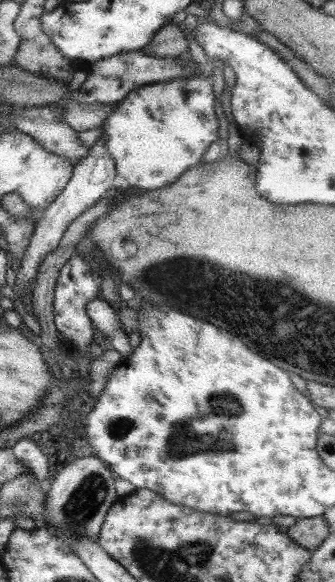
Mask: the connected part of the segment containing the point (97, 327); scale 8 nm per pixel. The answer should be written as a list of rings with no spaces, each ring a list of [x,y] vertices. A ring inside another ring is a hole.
[[[95,297],[85,305],[85,314],[92,323],[95,335],[99,335],[113,352],[119,353],[121,363],[127,361],[133,351],[118,320],[118,311],[101,297]]]

